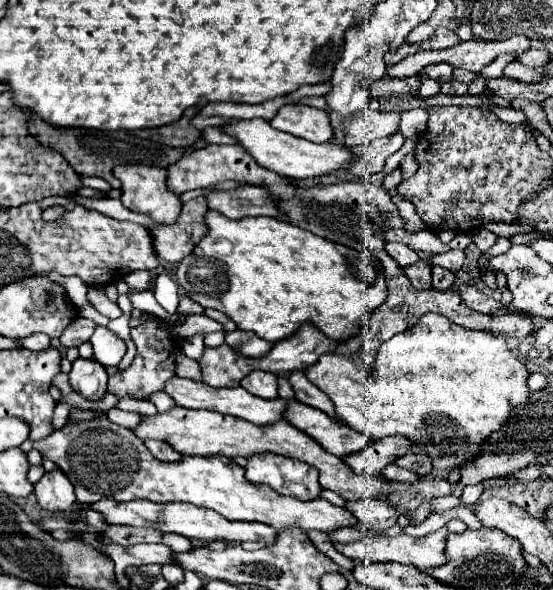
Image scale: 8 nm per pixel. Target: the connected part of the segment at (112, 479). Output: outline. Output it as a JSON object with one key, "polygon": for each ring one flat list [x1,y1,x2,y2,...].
{"polygon":[[97,410,97,416,93,420,85,420,85,422,73,422,67,420,65,426,61,430,55,430,51,436,37,440,37,442,23,442,21,448,25,452,29,452,31,448,39,450,43,458,51,460,57,464,57,468,61,468,65,472,65,476,71,480,71,484,75,486,75,494,77,494,77,502,99,502,101,498,113,498,119,502,127,502,127,500,151,500,151,502,189,502,207,510,215,510,217,514,221,514,227,520,249,520,249,522,263,522,273,526,275,530,281,530,285,526,299,526,301,530,321,530,321,532,331,532,339,526,351,526,355,524,355,516,345,510,339,508,335,504,331,504,325,498,317,498,317,500,295,500,291,496,281,496,271,488,265,486,255,486,245,478,245,470,235,464,233,460,227,460,227,456,181,456,179,464,163,464,159,460,155,460,155,456,151,456,151,452,147,452,143,440,139,440,139,436,135,436,133,430,123,428,119,424,109,422,107,414]]}

